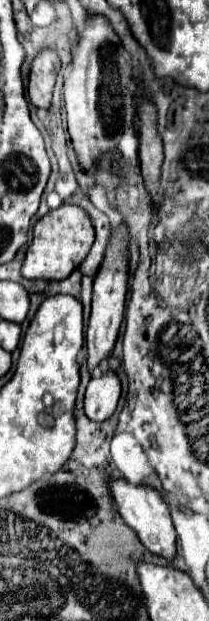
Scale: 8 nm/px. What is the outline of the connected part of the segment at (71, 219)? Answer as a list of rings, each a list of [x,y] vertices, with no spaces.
[[[62,204],[34,224],[34,238],[22,262],[22,276],[28,280],[64,280],[86,258],[92,242],[94,228],[88,214],[80,206]]]

